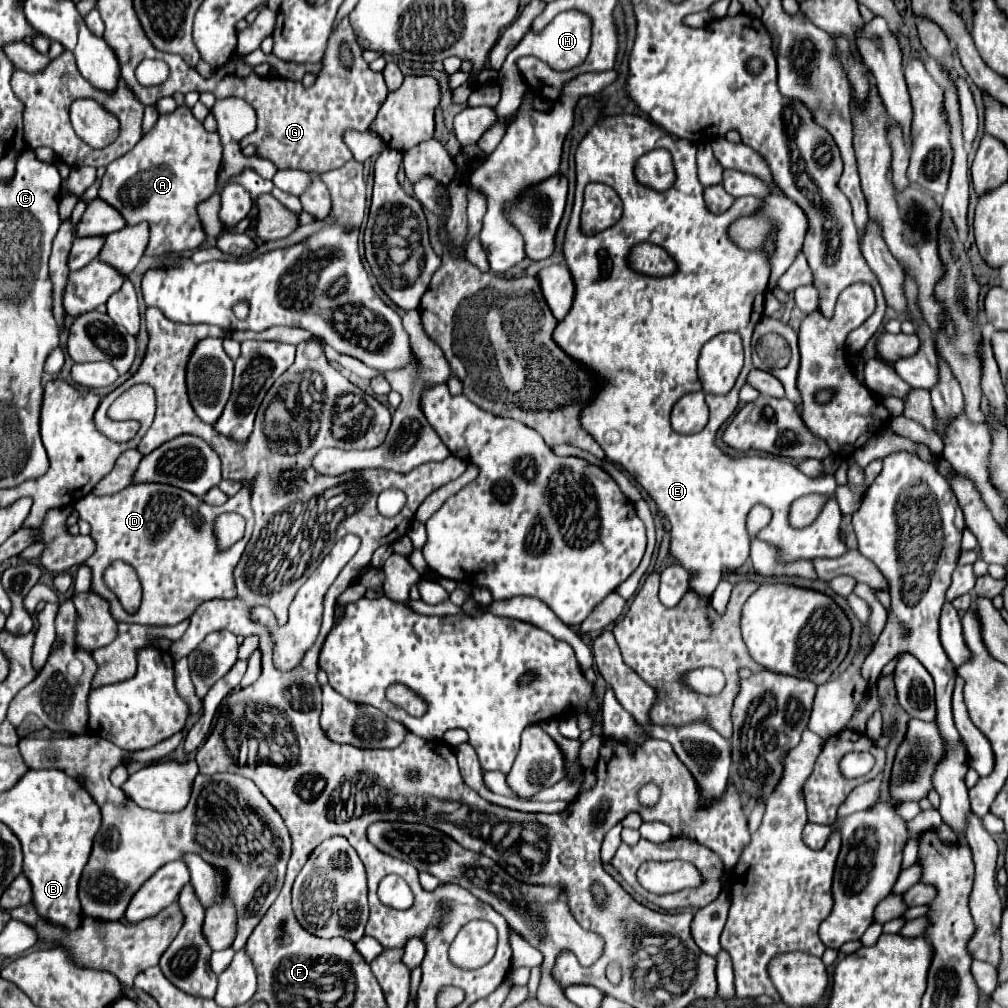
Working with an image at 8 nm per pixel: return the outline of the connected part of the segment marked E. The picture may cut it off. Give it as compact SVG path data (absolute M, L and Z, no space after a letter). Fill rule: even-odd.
M623 114L623 116L607 116L599 118L585 138L579 142L575 152L575 164L577 164L577 192L575 192L575 206L573 214L567 226L567 238L565 238L565 260L573 274L575 288L577 288L577 300L573 302L573 308L565 320L561 320L553 332L553 340L571 354L575 360L589 366L601 382L601 390L591 406L585 408L581 414L583 428L599 442L599 446L605 450L607 458L613 462L619 462L655 500L657 510L661 510L667 520L671 522L671 546L669 552L681 564L685 570L693 572L695 578L689 580L691 588L697 594L711 596L715 586L721 580L723 572L733 572L741 568L749 556L749 534L745 528L745 518L749 510L755 504L765 504L773 510L773 520L767 528L759 532L759 540L769 542L781 550L781 558L785 562L797 560L797 558L837 558L843 556L849 548L841 540L841 510L837 502L831 498L823 512L817 516L817 520L803 528L795 530L787 522L789 504L805 494L829 494L833 496L833 488L837 488L833 474L819 474L815 478L809 478L801 474L791 462L781 460L779 456L741 456L733 458L725 454L717 444L715 436L719 426L735 412L739 404L739 388L745 384L745 378L751 364L751 334L755 324L761 320L761 298L763 292L767 292L767 278L769 278L769 266L765 256L759 252L745 252L731 244L727 238L727 228L733 220L739 216L751 214L759 206L759 198L745 196L737 198L725 214L713 214L707 210L703 202L703 186L697 178L697 164L695 164L695 152L697 146L689 140L673 140L671 134L667 134L657 124L649 122L643 116L635 114ZM665 148L671 152L673 168L675 168L675 182L669 190L657 192L635 178L635 164L641 158L641 154L647 154L651 150ZM587 182L603 182L617 190L625 204L625 214L617 224L607 228L603 232L597 232L593 236L587 236L581 232L581 208L583 208L583 190ZM641 242L651 242L661 248L665 248L671 258L675 258L679 270L673 276L655 278L647 274L637 274L629 266L629 252L633 246ZM605 248L607 260L601 262L597 258L597 252ZM719 332L739 332L745 346L745 368L741 372L741 386L733 386L729 394L707 394L707 406L709 406L709 424L699 434L675 434L669 424L669 414L673 404L689 392L703 390L699 378L697 378L697 358L701 346L711 340Z

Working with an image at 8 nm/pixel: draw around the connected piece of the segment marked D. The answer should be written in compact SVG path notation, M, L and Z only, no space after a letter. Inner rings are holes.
M155 482L131 484L117 494L89 494L75 504L83 520L91 524L91 538L97 544L95 554L85 562L91 566L91 588L111 602L111 612L117 622L173 626L191 618L197 606L215 598L233 598L233 570L252 535L255 518L251 510L251 492L243 486L225 506L209 506L195 494ZM221 512L237 512L245 516L245 534L227 550L215 546L213 520ZM123 560L137 570L143 586L143 600L135 614L125 612L119 598L103 582L103 574L111 562Z

